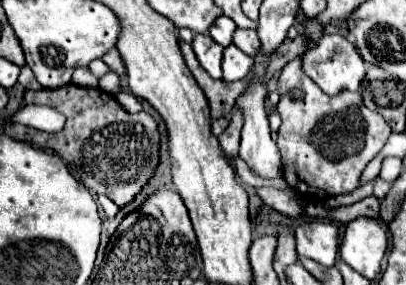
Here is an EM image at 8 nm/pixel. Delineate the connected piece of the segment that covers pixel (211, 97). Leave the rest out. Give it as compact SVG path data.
M179 39L181 45L181 53L185 57L185 63L189 67L189 71L193 73L195 81L199 83L199 87L203 89L209 107L211 107L211 117L219 119L231 113L231 109L235 107L235 99L239 97L239 93L245 91L247 87L247 79L245 81L235 81L235 83L225 83L225 81L215 81L207 75L207 71L203 71L203 67L199 65L191 45L187 45L183 39Z

